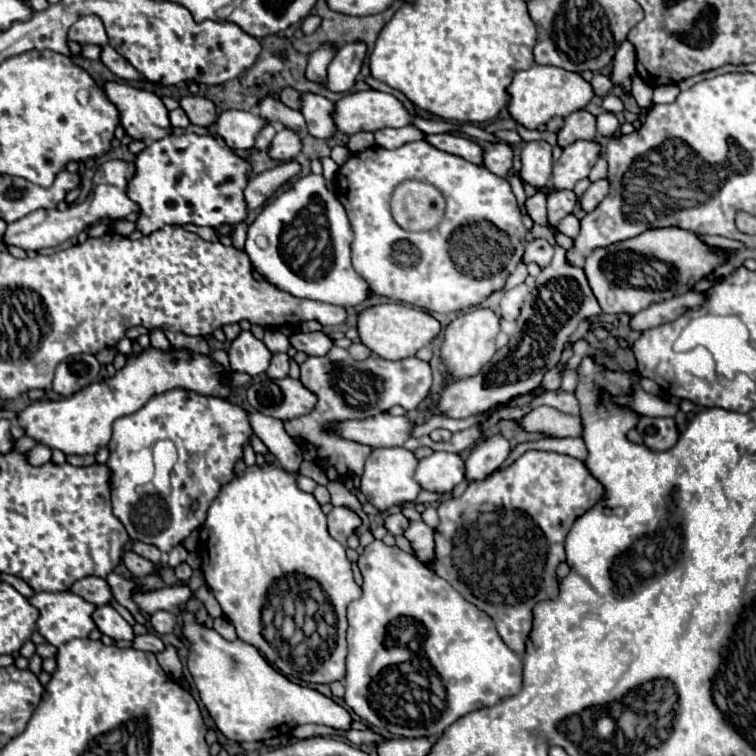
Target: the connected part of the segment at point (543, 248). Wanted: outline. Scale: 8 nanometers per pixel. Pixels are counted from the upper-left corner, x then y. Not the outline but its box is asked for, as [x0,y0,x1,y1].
[522,238,554,268]

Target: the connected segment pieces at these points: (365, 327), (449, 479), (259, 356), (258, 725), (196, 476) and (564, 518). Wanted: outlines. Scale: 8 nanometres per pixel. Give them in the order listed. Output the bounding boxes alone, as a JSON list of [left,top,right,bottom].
[[358,304,440,360],[414,452,464,494],[228,332,272,376],[184,598,352,742],[106,388,252,552],[432,450,604,656]]

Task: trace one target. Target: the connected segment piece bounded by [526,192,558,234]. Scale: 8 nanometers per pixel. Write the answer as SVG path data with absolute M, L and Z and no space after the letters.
M540 192L540 198L528 198L528 200L526 200L526 210L528 210L530 218L532 218L536 224L548 228L552 234L558 232L558 230L548 222L548 216L546 216L546 194Z

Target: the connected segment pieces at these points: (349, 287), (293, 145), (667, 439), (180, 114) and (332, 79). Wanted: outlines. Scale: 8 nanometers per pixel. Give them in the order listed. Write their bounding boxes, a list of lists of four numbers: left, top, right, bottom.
[[244,174,370,308],[268,128,302,162],[636,416,678,450],[170,108,190,130],[326,42,366,92]]

